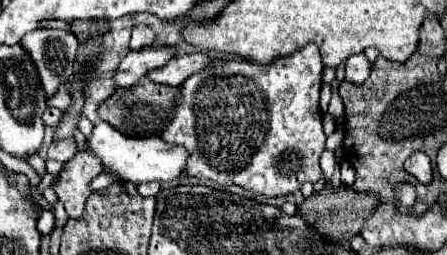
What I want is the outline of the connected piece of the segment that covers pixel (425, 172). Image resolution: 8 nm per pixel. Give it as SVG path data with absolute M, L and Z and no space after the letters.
M415 153L405 161L405 171L407 173L419 173L419 181L421 183L429 183L431 181L431 163L429 157L425 153Z

